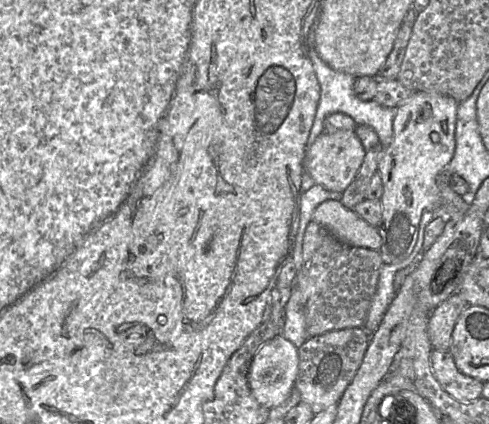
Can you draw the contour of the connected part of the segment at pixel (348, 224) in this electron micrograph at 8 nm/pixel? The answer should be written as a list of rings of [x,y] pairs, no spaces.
[[[326,200],[319,204],[312,214],[312,221],[347,245],[377,251],[382,245],[377,227],[367,223],[338,200]]]

